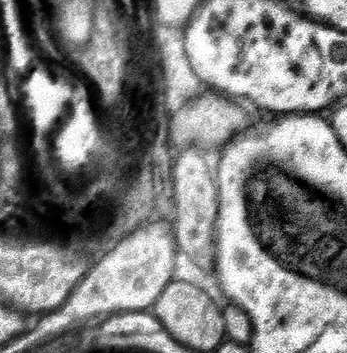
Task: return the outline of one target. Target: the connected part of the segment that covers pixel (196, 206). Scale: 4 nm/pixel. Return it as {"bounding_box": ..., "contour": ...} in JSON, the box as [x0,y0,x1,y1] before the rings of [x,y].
{"bounding_box":[172,150,218,265],"contour":[[[190,150],[174,161],[175,194],[172,231],[178,251],[194,264],[213,265],[218,243],[218,178],[212,164],[199,151]]]}

